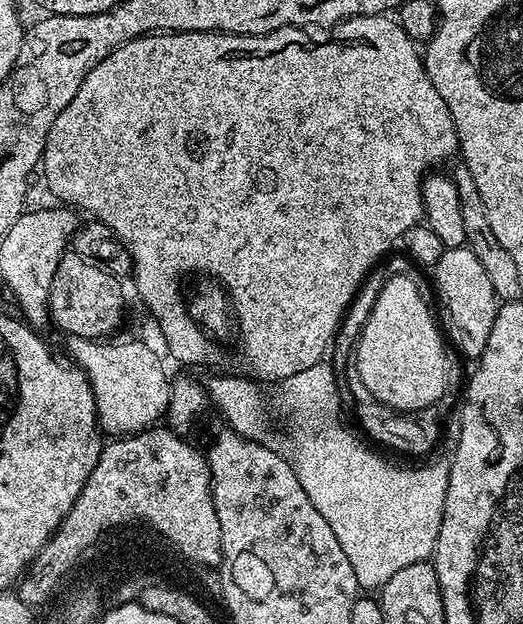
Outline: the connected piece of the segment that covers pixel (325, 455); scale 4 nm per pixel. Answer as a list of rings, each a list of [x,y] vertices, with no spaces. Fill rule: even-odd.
[[[320,363],[309,367],[308,369],[297,369],[281,382],[274,386],[275,389],[271,393],[271,398],[267,398],[262,393],[260,386],[254,380],[246,379],[242,381],[239,377],[211,377],[205,381],[205,388],[210,404],[215,405],[223,412],[226,428],[232,429],[234,433],[245,438],[247,441],[265,442],[267,448],[274,449],[291,464],[291,470],[297,475],[297,479],[301,483],[301,487],[305,487],[305,495],[309,499],[309,503],[313,503],[313,507],[317,507],[317,511],[321,511],[321,515],[325,519],[325,523],[329,523],[329,527],[333,527],[333,535],[337,535],[337,543],[341,543],[341,547],[345,551],[345,556],[349,558],[349,563],[353,566],[353,575],[357,575],[357,583],[360,590],[363,591],[379,591],[389,579],[393,579],[393,575],[397,575],[397,571],[401,571],[403,567],[409,567],[418,561],[428,560],[434,554],[435,544],[437,543],[437,535],[441,531],[441,523],[443,522],[443,508],[445,507],[445,495],[449,487],[449,471],[450,464],[446,460],[435,461],[432,465],[423,465],[427,463],[419,463],[416,469],[402,469],[399,465],[390,465],[383,457],[378,457],[370,444],[362,445],[345,426],[339,422],[339,389],[341,393],[341,385],[337,380],[335,382],[335,373],[327,366],[327,363]],[[271,413],[280,413],[283,421],[287,424],[287,429],[275,429],[275,417]]]

